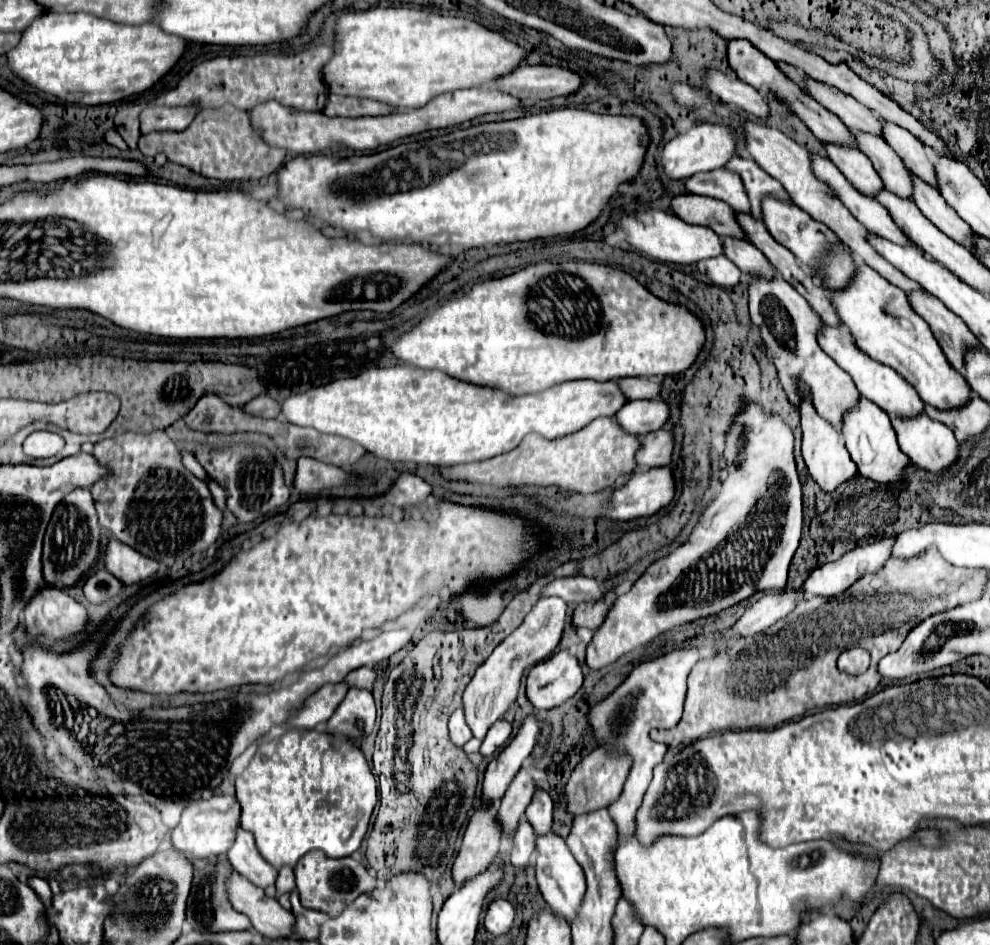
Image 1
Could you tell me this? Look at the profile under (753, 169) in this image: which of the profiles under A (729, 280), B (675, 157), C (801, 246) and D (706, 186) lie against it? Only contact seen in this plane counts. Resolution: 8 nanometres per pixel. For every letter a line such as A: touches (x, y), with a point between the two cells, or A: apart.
A: apart
B: touches (728, 159)
C: touches (770, 195)
D: touches (742, 184)

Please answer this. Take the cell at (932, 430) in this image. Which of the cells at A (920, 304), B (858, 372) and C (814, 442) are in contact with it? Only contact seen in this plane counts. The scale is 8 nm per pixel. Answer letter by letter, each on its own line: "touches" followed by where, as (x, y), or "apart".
A: apart
B: touches (905, 415)
C: apart

